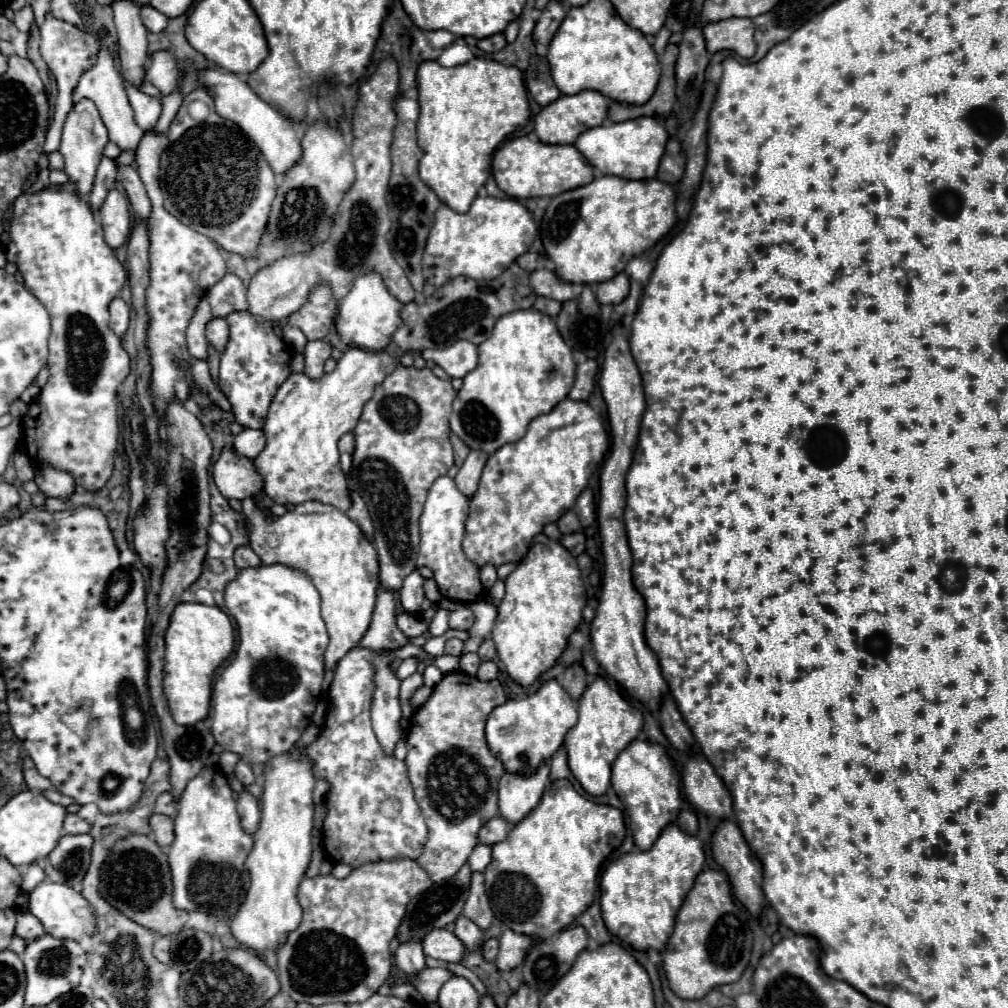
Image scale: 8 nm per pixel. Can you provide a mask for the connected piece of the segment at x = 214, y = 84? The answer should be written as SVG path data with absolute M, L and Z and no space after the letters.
M206 67L198 73L198 85L212 95L216 103L216 113L228 121L234 121L258 145L276 175L288 171L300 159L302 147L296 139L294 125L286 117L282 117L270 103L262 101L242 77L220 67Z

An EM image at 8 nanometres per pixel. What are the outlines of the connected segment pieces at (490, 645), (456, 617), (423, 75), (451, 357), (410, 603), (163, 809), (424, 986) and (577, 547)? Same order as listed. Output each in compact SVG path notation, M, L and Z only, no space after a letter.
M490 637L482 641L482 645L480 645L480 649L478 649L478 657L480 657L482 661L492 661L492 659L496 659L496 647L494 647L494 641L492 641Z
M460 607L450 615L450 629L464 629L468 631L474 625L474 613L468 607Z
M478 57L450 69L438 61L424 61L418 67L420 117L416 131L424 153L418 165L420 179L456 213L466 213L484 187L498 145L528 123L531 112L524 82L520 69Z
M456 341L452 347L446 347L446 349L422 351L422 357L432 359L452 379L466 377L466 373L470 373L470 369L474 369L474 365L478 365L476 347L470 341Z
M414 571L404 579L404 585L400 589L400 603L402 603L404 611L420 613L420 605L424 601L422 585L424 585L424 577L420 575L420 571Z
M162 793L162 795L158 797L158 801L156 801L156 809L154 809L154 811L172 817L172 815L176 813L176 801L174 801L174 797L172 797L170 793Z
M438 967L438 969L422 969L420 973L408 977L408 983L414 985L418 989L418 993L422 995L422 999L426 1003L434 1003L438 999L438 991L440 987L452 977L452 973L444 967Z
M572 533L572 535L564 535L564 537L560 539L560 543L562 543L574 557L578 557L578 555L584 553L584 541L586 541L584 533Z

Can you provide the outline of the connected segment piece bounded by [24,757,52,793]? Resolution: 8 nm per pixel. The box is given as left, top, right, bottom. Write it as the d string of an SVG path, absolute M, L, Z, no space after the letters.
M30 757L24 759L24 779L28 783L28 789L34 791L34 793L42 793L42 791L48 791L52 787L52 783L36 771L36 767L34 767Z

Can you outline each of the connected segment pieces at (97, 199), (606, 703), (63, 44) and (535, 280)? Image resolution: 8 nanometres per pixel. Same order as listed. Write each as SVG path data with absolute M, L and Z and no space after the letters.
M102 157L100 165L98 165L98 171L96 171L96 181L94 181L94 187L92 187L92 193L90 193L90 207L94 213L98 213L98 209L102 207L102 201L106 199L106 193L110 189L114 189L114 183L116 183L116 175L118 175L118 169L116 169L116 163L112 159L106 159Z
M602 677L588 685L578 703L578 723L566 735L570 771L588 795L598 797L606 793L606 789L610 787L610 765L614 763L614 757L618 757L618 753L638 737L642 725L642 713L632 707L624 699L624 695L618 689L610 687Z
M46 13L46 21L40 25L40 53L42 53L42 59L46 61L48 69L52 71L52 75L56 77L58 81L58 99L56 99L56 105L54 105L54 117L50 121L50 127L48 127L48 135L46 135L46 145L44 145L44 151L46 153L52 153L52 151L58 151L60 147L60 135L62 135L62 125L64 125L64 119L68 115L68 111L72 109L74 101L72 101L72 93L74 89L78 87L78 81L82 77L82 73L86 69L90 69L90 65L94 65L94 61L98 59L98 49L100 49L100 41L90 37L88 33L84 31L78 31L74 29L70 23L60 23L60 19L56 19L52 13Z
M548 269L534 271L534 273L530 275L530 287L534 289L534 293L536 293L538 297L550 297L550 299L556 299L556 301L560 301L560 303L574 299L572 285L560 281L560 279L558 279L552 271L548 271Z

